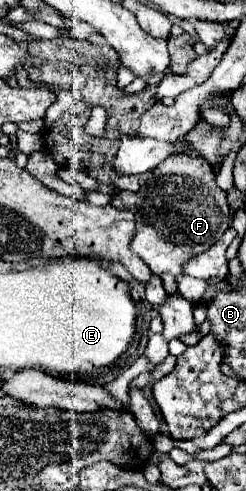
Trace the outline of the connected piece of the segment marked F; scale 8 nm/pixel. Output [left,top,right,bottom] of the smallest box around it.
[110,153,230,295]

